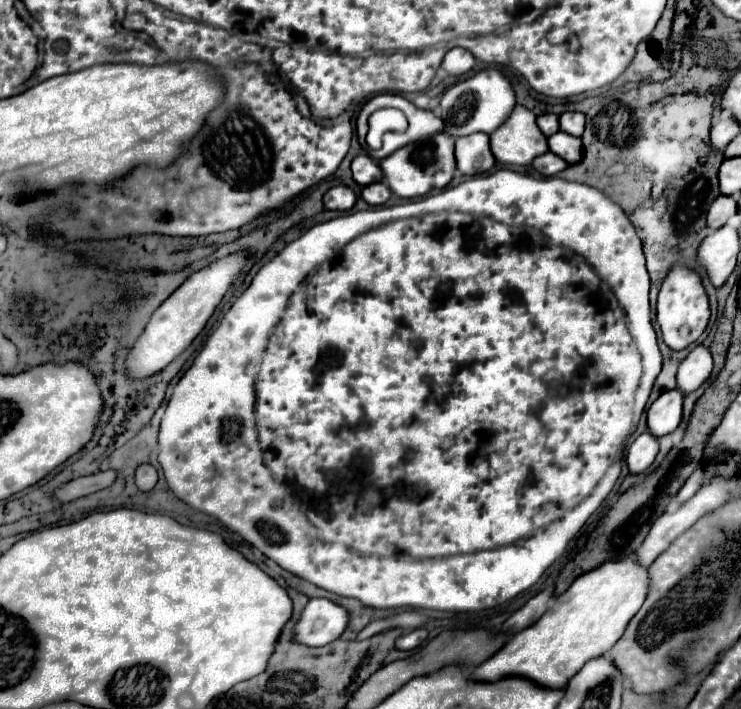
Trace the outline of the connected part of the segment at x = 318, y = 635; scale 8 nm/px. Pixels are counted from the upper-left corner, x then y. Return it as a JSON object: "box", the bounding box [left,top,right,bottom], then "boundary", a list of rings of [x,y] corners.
{"box":[292,599,348,647],"boundary":[[[310,599],[292,629],[292,641],[322,647],[336,641],[348,625],[348,611],[328,599]]]}

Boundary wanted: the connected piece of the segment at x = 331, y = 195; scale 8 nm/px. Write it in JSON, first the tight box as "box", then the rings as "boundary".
{"box":[324,185,356,211],"boundary":[[[336,185],[326,191],[324,195],[324,209],[336,209],[336,211],[348,211],[356,203],[356,195],[346,185]]]}

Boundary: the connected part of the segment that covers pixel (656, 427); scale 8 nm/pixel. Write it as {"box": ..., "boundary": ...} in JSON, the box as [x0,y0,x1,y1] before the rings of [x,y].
{"box":[648,389,684,437],"boundary":[[[678,389],[660,395],[648,409],[648,433],[652,433],[654,437],[664,437],[672,433],[682,419],[682,399],[684,395]]]}

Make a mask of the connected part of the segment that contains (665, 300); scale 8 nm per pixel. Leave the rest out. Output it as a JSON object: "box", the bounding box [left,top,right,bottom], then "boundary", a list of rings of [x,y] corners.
{"box":[658,267,710,349],"boundary":[[[674,267],[668,277],[664,279],[660,293],[658,293],[658,323],[662,329],[664,343],[670,349],[684,349],[690,343],[694,343],[706,329],[710,319],[710,305],[708,295],[700,283],[700,277],[694,271],[688,271],[684,267]]]}

